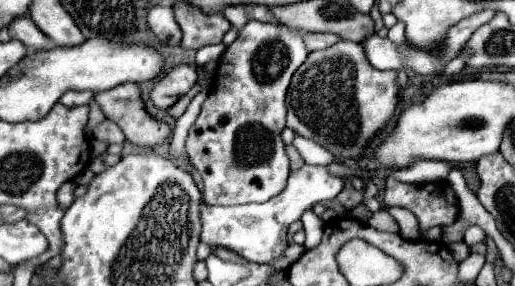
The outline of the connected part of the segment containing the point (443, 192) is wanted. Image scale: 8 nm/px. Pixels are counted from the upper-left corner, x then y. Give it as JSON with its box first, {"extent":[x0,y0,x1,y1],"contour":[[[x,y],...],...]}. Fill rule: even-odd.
{"extent":[384,178,458,234],"contour":[[[386,178],[384,203],[386,207],[416,210],[421,234],[432,226],[450,226],[458,216],[458,200],[448,182],[407,184]]]}

